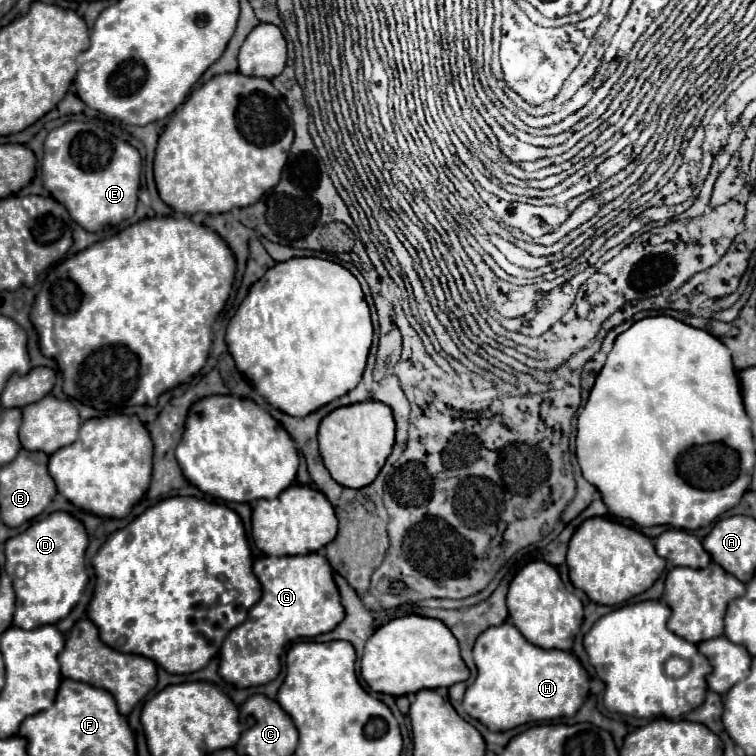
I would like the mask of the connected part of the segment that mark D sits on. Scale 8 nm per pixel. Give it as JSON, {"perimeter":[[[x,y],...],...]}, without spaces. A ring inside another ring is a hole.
{"perimeter":[[[62,510],[36,520],[28,530],[6,540],[6,572],[12,578],[16,592],[14,626],[32,630],[44,624],[56,624],[70,614],[88,584],[84,566],[86,548],[88,534],[84,524]],[[18,566],[26,568],[24,576],[16,574]]]}

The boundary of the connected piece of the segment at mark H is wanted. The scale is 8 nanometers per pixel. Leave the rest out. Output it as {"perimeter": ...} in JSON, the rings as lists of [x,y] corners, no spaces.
{"perimeter":[[[510,622],[488,628],[488,632],[478,636],[474,644],[474,662],[478,676],[466,690],[462,708],[494,732],[528,722],[574,716],[590,692],[588,672],[572,652],[538,648],[524,640],[520,630]]]}

